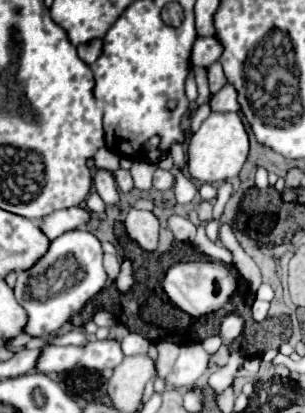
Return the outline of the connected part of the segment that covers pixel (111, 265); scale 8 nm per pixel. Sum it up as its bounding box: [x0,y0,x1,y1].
[103,254,121,280]

